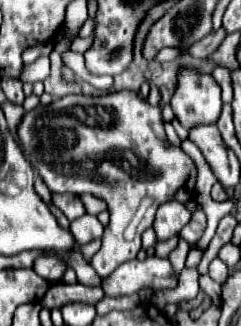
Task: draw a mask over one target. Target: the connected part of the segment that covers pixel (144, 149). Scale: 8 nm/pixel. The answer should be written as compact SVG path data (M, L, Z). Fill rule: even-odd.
M116 91L102 97L66 95L46 107L40 105L32 111L26 111L18 125L20 149L32 165L38 161L38 175L48 185L50 193L92 193L108 203L110 223L104 227L100 251L90 261L102 279L124 261L136 259L136 253L140 251L140 237L148 227L152 227L156 209L174 199L174 193L184 187L190 177L196 177L192 159L180 147L168 145L164 133L158 137L150 123L162 123L160 107L152 107L134 91ZM122 153L132 153L140 163L116 163L114 157L120 157ZM136 165L140 165L142 171L136 171Z

